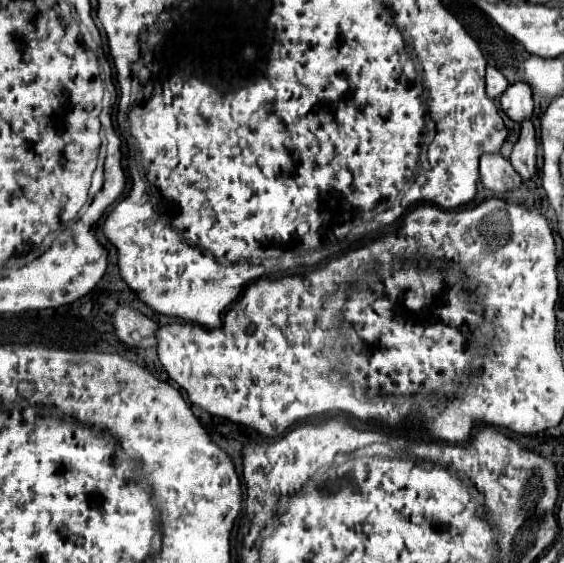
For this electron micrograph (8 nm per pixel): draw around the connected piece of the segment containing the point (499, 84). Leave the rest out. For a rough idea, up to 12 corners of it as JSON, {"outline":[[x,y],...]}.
{"outline":[[496,67],[486,69],[486,93],[500,97],[510,85]]}

